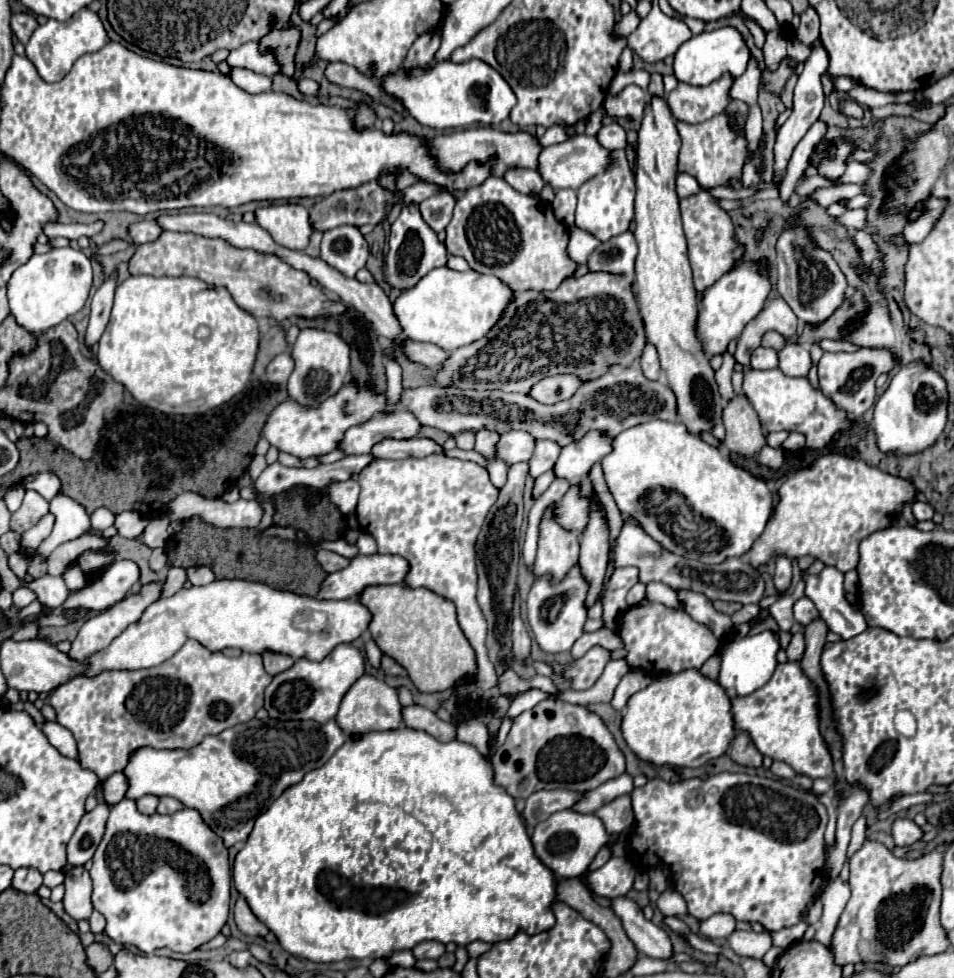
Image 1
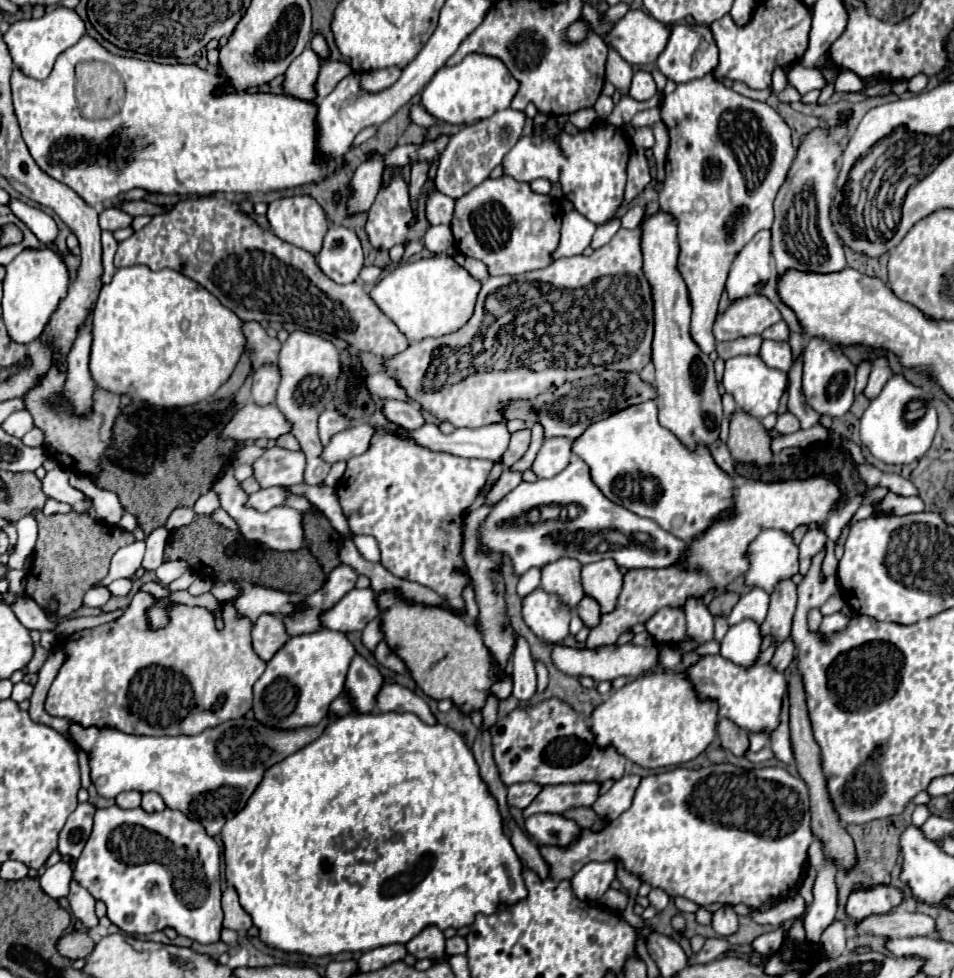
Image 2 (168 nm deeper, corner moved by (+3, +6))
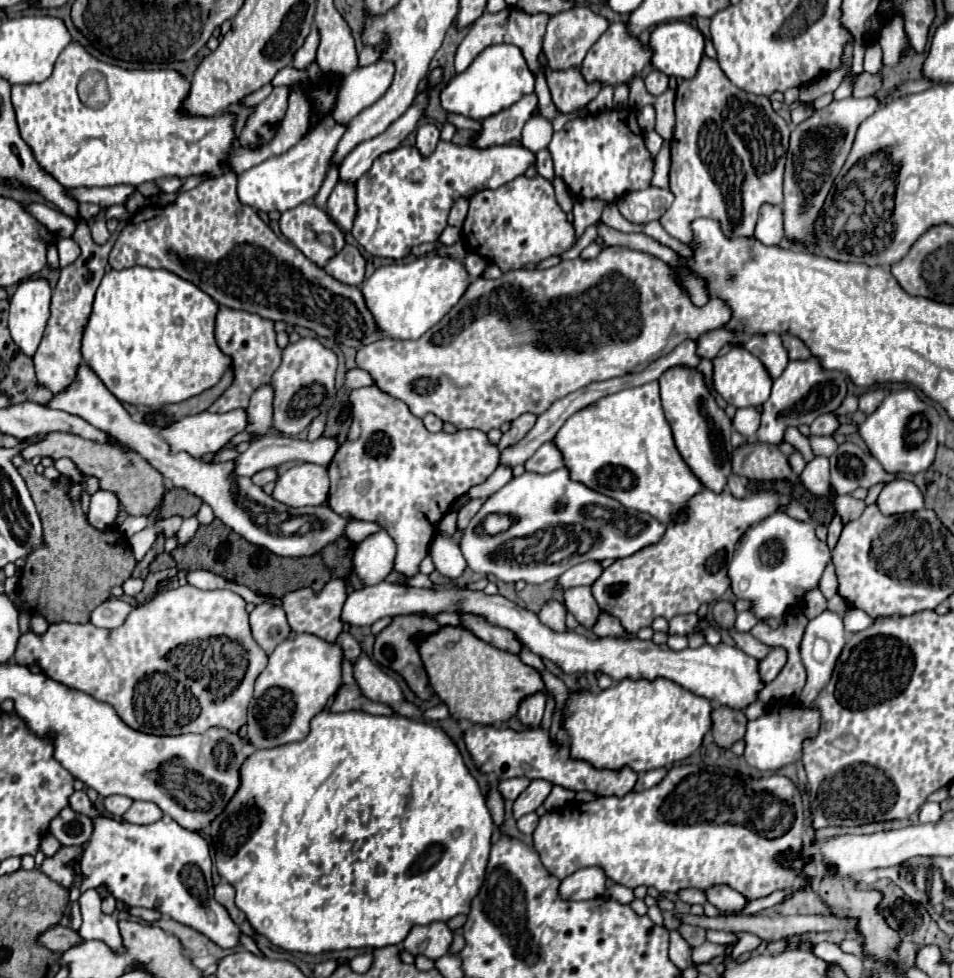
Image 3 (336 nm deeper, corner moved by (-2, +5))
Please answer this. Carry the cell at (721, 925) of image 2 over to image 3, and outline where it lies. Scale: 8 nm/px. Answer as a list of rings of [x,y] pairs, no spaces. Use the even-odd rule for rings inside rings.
[[[727,885],[713,887],[713,889],[705,891],[705,895],[707,895],[707,899],[719,909],[719,913],[721,913],[723,917],[737,915],[737,913],[741,913],[741,911],[745,909],[745,905],[747,905],[747,899],[745,899],[741,893],[737,893],[737,891],[733,891],[731,887],[727,887]]]

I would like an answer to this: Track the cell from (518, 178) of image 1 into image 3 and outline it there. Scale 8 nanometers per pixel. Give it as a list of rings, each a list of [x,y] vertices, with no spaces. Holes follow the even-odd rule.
[[[457,199],[457,203],[453,203],[453,207],[451,207],[447,223],[461,227],[465,221],[465,215],[467,215],[467,207],[469,207],[469,199]]]

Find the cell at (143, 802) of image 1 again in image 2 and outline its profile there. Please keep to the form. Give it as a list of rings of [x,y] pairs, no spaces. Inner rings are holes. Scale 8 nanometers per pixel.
[[[122,792],[116,796],[116,806],[120,808],[138,808],[140,806],[140,798],[142,794],[140,792]]]

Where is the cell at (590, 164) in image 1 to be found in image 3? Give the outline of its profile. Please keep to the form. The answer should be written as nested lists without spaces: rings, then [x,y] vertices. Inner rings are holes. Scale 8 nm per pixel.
[[[439,141],[437,149],[429,157],[421,157],[415,147],[399,147],[391,153],[375,159],[373,167],[357,181],[357,217],[351,229],[353,237],[375,257],[401,259],[409,255],[409,249],[421,243],[433,243],[439,239],[441,231],[447,227],[447,215],[453,201],[461,195],[473,195],[481,189],[497,189],[519,175],[525,175],[529,167],[535,165],[535,153],[525,149],[523,145],[503,145],[491,147],[485,151],[473,147],[459,147],[453,143]]]

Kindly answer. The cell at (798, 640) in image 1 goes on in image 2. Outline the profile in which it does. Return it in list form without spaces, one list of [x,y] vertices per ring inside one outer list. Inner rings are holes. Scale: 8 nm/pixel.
[[[788,638],[786,642],[782,642],[776,648],[776,652],[774,652],[772,660],[770,660],[770,666],[774,670],[778,670],[778,672],[786,672],[788,666],[792,664],[792,660],[794,660],[794,642],[792,642],[792,638]]]

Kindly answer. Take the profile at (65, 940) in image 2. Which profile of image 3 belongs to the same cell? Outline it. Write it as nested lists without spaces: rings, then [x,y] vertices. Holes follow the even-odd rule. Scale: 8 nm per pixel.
[[[55,925],[55,927],[51,927],[49,931],[45,931],[45,933],[39,937],[39,941],[41,941],[47,949],[51,949],[51,951],[55,951],[55,953],[65,953],[65,951],[69,951],[71,947],[79,945],[83,939],[81,939],[79,933],[73,931],[71,927]]]

